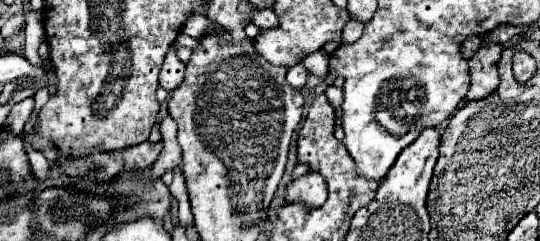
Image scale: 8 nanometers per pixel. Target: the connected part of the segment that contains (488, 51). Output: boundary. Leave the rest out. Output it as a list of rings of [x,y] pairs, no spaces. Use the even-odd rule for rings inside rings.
[[[489,44],[479,48],[473,58],[469,60],[469,76],[471,76],[471,86],[467,92],[467,100],[481,100],[487,98],[499,84],[497,76],[497,60],[501,54],[503,46],[501,44]]]

